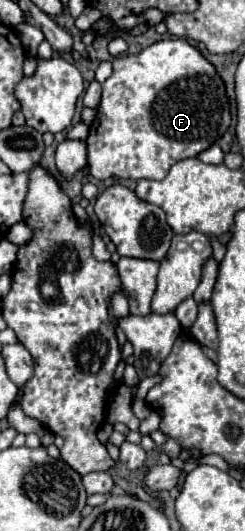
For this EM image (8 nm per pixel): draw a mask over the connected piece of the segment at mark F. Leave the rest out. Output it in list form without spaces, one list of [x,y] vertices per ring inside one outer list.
[[[165,38],[147,46],[139,54],[117,56],[113,60],[113,74],[103,82],[101,104],[97,108],[95,120],[89,126],[87,168],[97,180],[105,180],[109,176],[131,180],[163,180],[175,162],[193,158],[213,146],[225,134],[229,124],[229,100],[223,80],[213,64],[207,62],[187,40]]]

